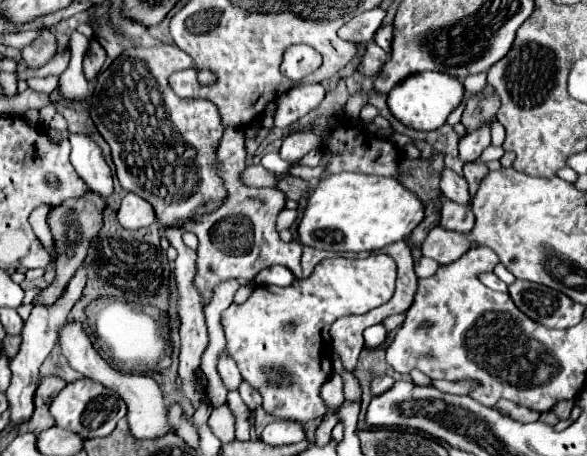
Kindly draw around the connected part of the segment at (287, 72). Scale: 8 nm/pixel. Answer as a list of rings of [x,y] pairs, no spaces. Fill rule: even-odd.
[[[294,44],[284,52],[280,72],[290,80],[300,80],[312,74],[318,66],[320,66],[320,56],[314,48],[310,48],[308,44]]]

